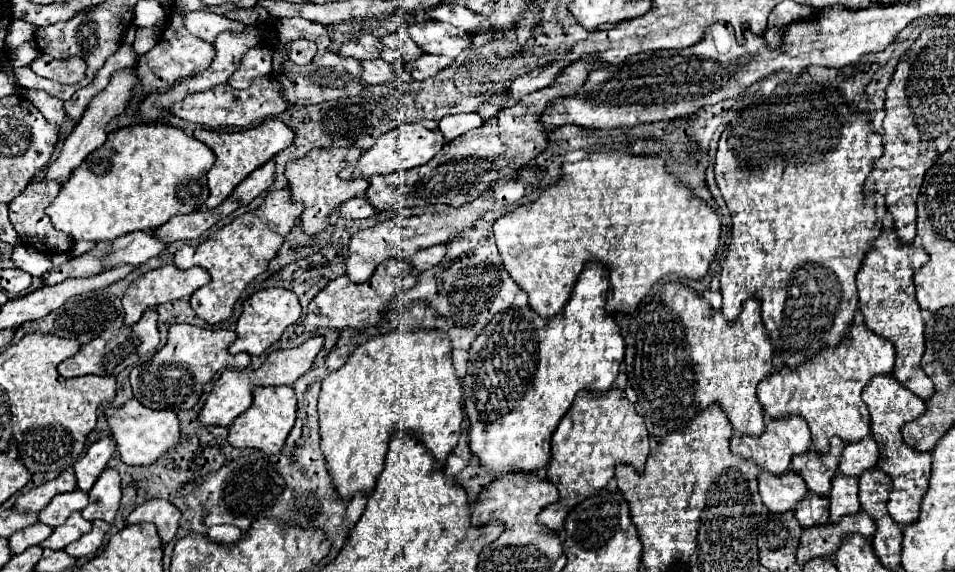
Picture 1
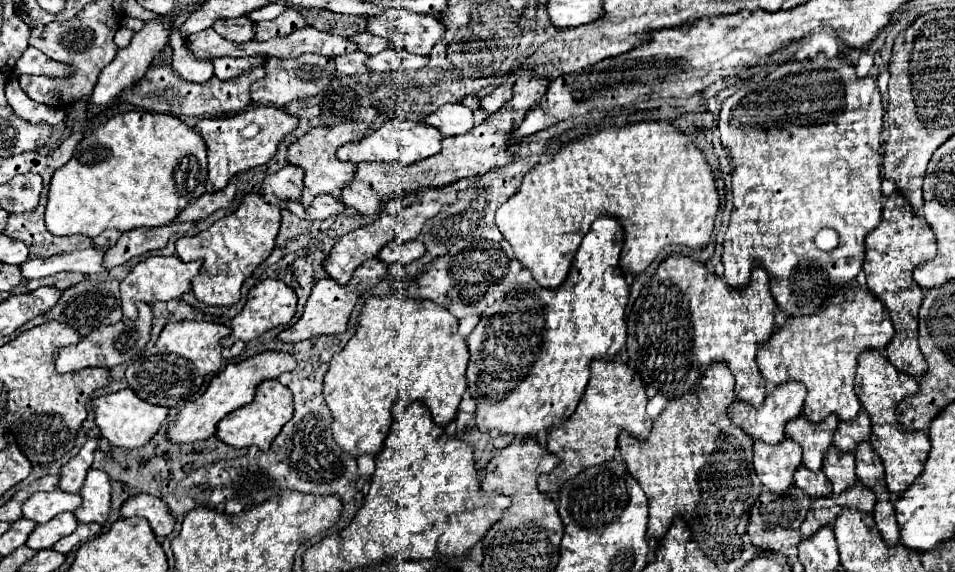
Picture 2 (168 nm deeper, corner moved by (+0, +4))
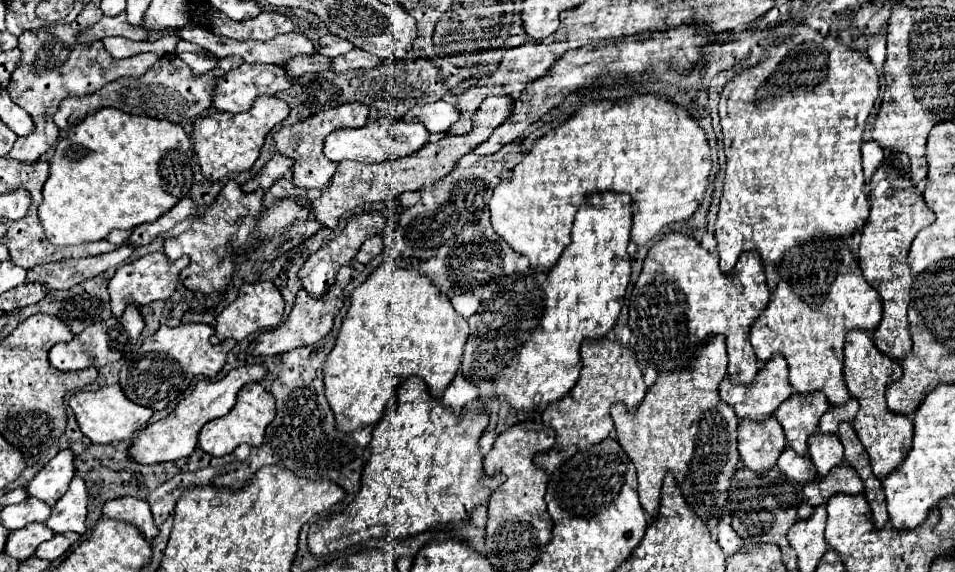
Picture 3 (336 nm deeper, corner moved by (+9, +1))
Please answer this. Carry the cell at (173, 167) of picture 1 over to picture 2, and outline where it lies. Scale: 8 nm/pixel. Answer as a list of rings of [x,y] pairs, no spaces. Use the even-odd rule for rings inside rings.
[[[125,112],[125,114],[117,114],[105,122],[101,122],[91,134],[87,134],[79,146],[75,148],[73,158],[59,168],[53,178],[51,178],[51,188],[47,194],[47,208],[45,208],[45,226],[49,228],[49,232],[57,234],[57,236],[69,236],[69,234],[83,234],[89,238],[99,236],[103,230],[119,230],[119,232],[127,232],[133,228],[151,228],[151,226],[165,226],[171,224],[181,210],[185,210],[193,200],[197,200],[199,196],[203,196],[207,192],[207,146],[203,142],[203,138],[189,128],[183,120],[169,116],[169,114],[153,114],[153,112]]]

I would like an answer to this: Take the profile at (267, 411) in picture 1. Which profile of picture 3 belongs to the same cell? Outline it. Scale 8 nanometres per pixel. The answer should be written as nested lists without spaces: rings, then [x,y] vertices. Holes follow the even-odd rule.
[[[248,383],[248,385],[244,385],[240,389],[240,393],[238,393],[238,401],[232,407],[232,411],[228,415],[220,417],[220,419],[208,421],[200,429],[200,433],[198,433],[198,449],[206,451],[210,455],[222,457],[222,455],[232,453],[242,443],[248,443],[248,445],[258,447],[262,443],[262,439],[264,439],[266,425],[272,421],[272,415],[276,415],[274,409],[276,407],[274,407],[272,395],[260,383]]]

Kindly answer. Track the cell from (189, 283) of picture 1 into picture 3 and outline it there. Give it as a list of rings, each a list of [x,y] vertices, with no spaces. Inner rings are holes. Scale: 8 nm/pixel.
[[[162,251],[156,253],[148,253],[132,263],[122,265],[120,269],[116,269],[114,277],[108,283],[108,293],[110,293],[110,305],[112,305],[112,313],[114,317],[120,317],[124,313],[124,309],[134,303],[134,305],[148,305],[152,301],[158,299],[168,299],[174,291],[176,291],[176,283],[178,283],[178,275],[182,271],[182,267],[188,265],[188,257],[180,257],[178,261],[170,261]]]

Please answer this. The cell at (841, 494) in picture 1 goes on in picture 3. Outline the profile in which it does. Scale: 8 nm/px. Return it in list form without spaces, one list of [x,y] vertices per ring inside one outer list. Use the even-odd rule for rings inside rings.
[[[816,431],[808,437],[808,453],[818,469],[818,475],[826,475],[836,463],[844,459],[840,439],[836,435],[824,435],[822,431]]]

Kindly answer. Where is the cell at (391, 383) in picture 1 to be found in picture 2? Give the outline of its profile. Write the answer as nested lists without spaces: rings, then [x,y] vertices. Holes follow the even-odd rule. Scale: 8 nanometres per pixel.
[[[391,294],[385,298],[371,296],[359,314],[357,334],[331,360],[329,370],[325,374],[323,398],[333,416],[333,440],[351,458],[377,456],[383,450],[383,442],[393,424],[393,404],[399,396],[407,402],[423,402],[431,412],[433,424],[445,428],[451,420],[455,420],[461,396],[467,390],[467,362],[467,342],[457,332],[457,318],[445,308],[429,300],[413,300],[403,298],[399,294]]]

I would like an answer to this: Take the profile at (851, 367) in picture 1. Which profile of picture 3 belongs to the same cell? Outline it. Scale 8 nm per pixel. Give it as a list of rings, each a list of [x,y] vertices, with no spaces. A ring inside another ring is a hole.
[[[814,237],[814,239],[810,239],[810,241],[804,241],[804,243],[798,243],[798,245],[794,245],[794,247],[790,247],[786,253],[784,253],[784,257],[782,257],[782,261],[780,261],[780,265],[778,265],[778,285],[776,285],[776,291],[774,293],[770,293],[770,301],[768,301],[768,305],[766,305],[766,309],[764,309],[764,313],[754,321],[754,325],[752,325],[752,331],[750,331],[750,343],[752,343],[752,347],[754,347],[754,351],[756,351],[756,357],[762,361],[762,363],[766,363],[770,357],[772,357],[772,353],[774,351],[780,351],[780,353],[784,353],[784,357],[786,357],[786,361],[788,361],[788,369],[790,369],[790,383],[792,383],[792,387],[798,391],[798,393],[810,393],[810,391],[822,391],[826,397],[828,397],[828,401],[832,403],[832,405],[844,405],[848,399],[850,399],[850,395],[848,395],[848,389],[846,389],[846,385],[844,385],[844,377],[842,377],[842,361],[844,361],[844,353],[842,353],[842,345],[844,345],[844,335],[848,333],[848,329],[866,329],[866,331],[874,331],[874,327],[878,327],[878,323],[880,323],[880,319],[882,319],[882,297],[874,291],[874,287],[872,285],[868,285],[868,281],[864,279],[864,275],[862,275],[862,269],[860,269],[860,263],[858,263],[858,259],[856,259],[856,255],[850,251],[850,247],[848,247],[848,241],[846,239],[842,239],[842,237]]]

